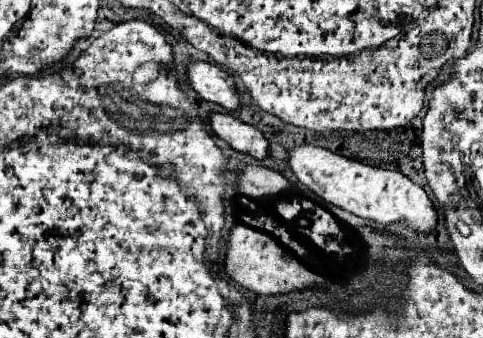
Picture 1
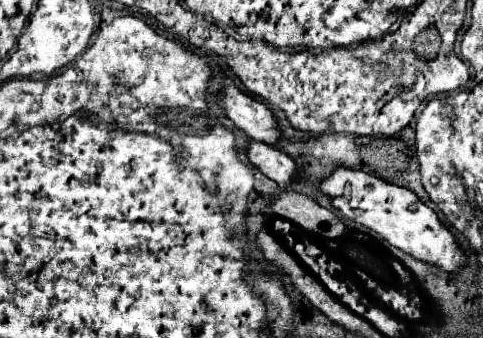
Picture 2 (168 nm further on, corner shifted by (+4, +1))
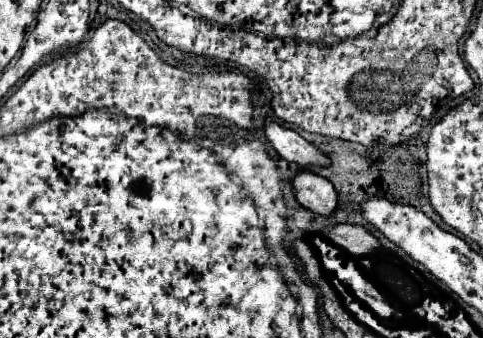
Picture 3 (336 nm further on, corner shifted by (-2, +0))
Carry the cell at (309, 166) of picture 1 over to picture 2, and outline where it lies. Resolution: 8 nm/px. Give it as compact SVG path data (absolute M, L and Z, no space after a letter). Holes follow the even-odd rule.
M337 167L333 175L321 183L321 191L331 197L333 207L343 213L343 217L379 233L393 247L409 253L411 257L435 265L445 273L457 273L461 267L467 265L467 257L457 245L451 231L439 221L433 209L417 199L413 191L385 183L375 175L345 167Z

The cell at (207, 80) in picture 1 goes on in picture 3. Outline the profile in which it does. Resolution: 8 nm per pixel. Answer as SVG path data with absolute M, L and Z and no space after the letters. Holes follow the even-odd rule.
M265 122L263 132L265 132L265 138L271 142L271 146L277 150L277 154L281 158L297 162L301 168L309 168L311 164L329 166L329 158L325 154L321 154L303 136L299 136L295 130L283 128L277 122Z

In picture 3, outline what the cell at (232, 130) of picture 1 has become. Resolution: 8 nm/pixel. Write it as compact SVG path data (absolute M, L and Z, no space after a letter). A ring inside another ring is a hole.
M297 170L291 178L291 186L297 202L315 214L327 216L337 206L333 184L327 178L313 174L311 170Z

